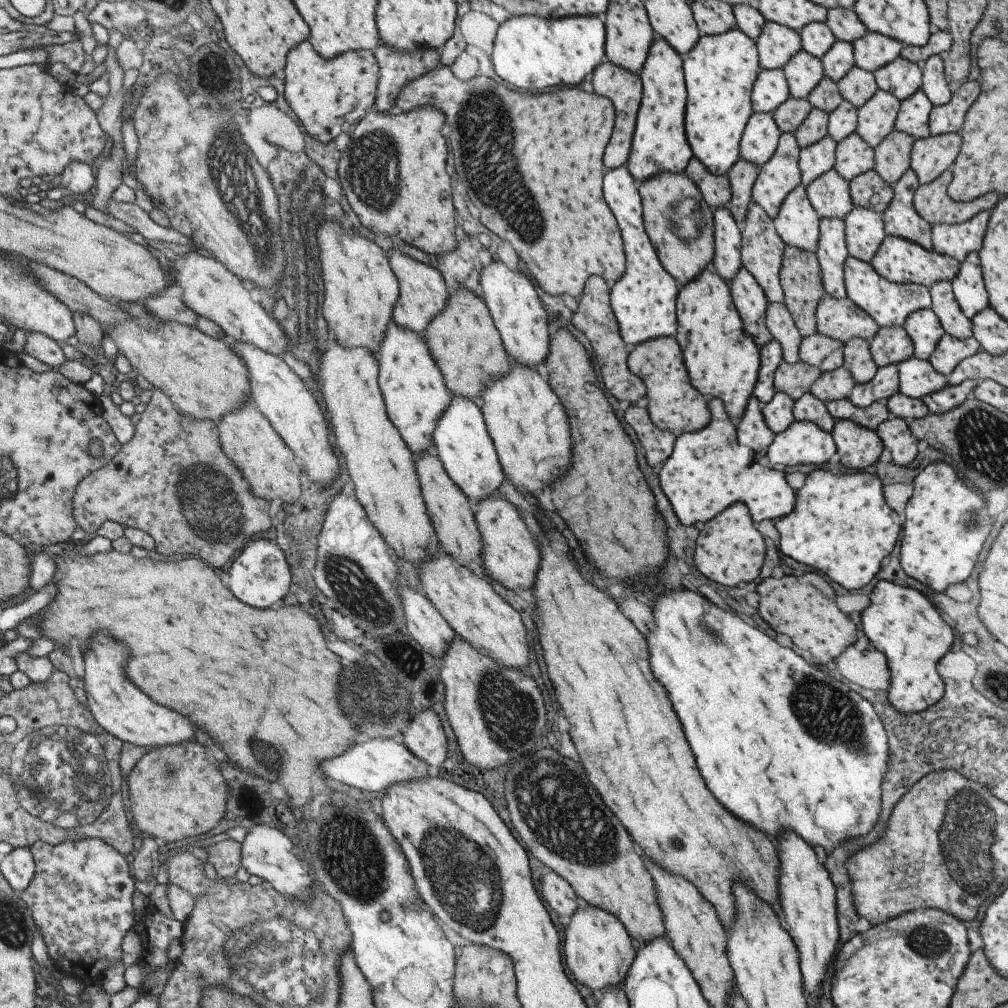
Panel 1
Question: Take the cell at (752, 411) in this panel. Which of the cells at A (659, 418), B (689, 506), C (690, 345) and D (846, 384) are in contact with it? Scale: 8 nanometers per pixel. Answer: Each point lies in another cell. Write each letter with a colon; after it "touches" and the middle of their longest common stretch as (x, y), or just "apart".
A: apart
B: touches (744, 446)
C: touches (744, 405)
D: apart

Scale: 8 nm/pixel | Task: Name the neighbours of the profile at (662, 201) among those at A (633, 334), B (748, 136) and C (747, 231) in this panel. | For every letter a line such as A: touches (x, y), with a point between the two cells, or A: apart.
A: touches (650, 242)
B: apart
C: apart

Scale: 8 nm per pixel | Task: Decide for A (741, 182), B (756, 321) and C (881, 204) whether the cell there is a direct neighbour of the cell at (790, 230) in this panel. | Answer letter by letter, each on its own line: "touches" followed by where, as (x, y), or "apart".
A: apart
B: apart
C: apart

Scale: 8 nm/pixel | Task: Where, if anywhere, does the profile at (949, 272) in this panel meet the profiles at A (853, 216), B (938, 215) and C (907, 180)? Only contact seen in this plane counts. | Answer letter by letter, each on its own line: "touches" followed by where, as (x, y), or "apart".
A: touches (876, 247)
B: apart
C: touches (909, 241)

